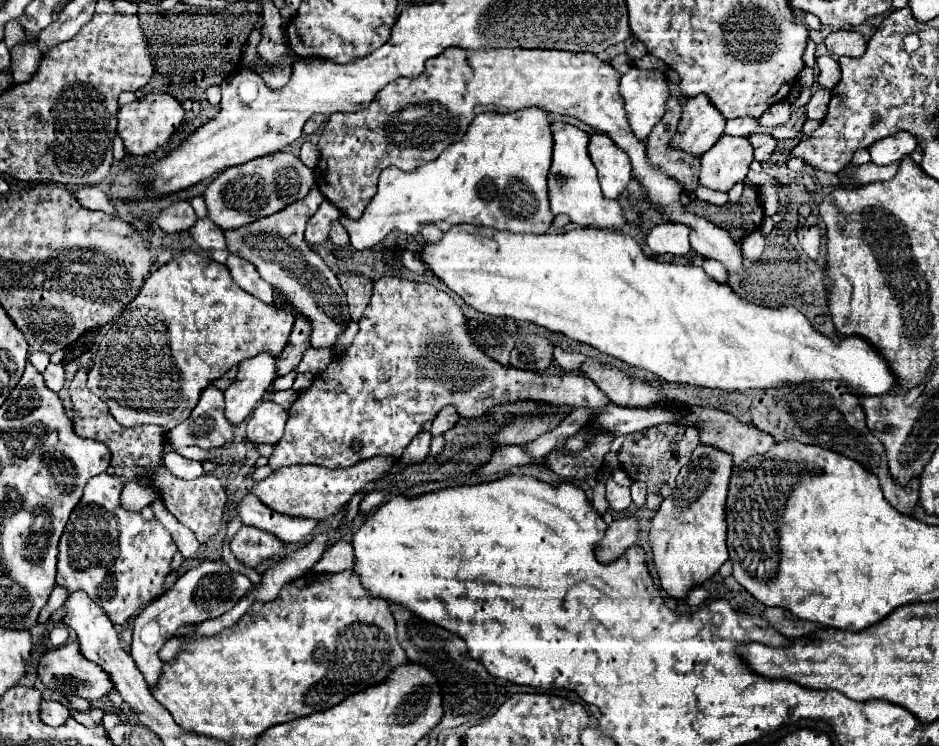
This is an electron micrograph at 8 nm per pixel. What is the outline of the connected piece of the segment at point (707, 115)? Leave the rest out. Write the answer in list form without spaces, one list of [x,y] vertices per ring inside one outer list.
[[[700,94],[686,100],[678,134],[670,144],[690,152],[692,156],[702,156],[724,134],[724,126],[726,120],[720,116],[720,110],[708,100],[708,96]]]

